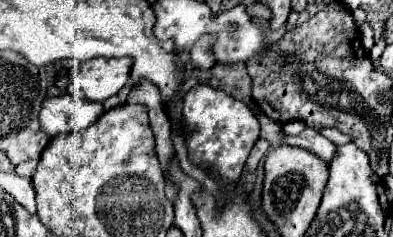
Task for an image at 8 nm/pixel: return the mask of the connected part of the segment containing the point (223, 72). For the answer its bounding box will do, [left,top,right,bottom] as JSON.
[208,63,252,103]

